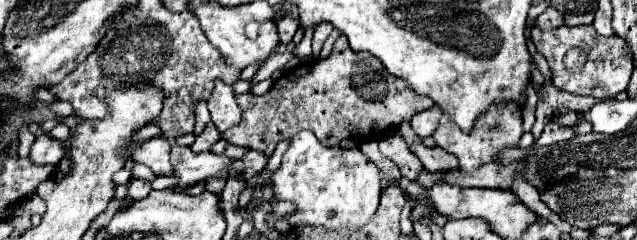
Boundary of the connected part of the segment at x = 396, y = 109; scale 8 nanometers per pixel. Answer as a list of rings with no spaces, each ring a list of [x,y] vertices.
[[[344,35],[336,39],[328,59],[300,63],[284,71],[262,97],[244,93],[236,99],[242,107],[242,119],[224,131],[222,139],[264,155],[272,155],[280,141],[296,135],[300,129],[312,129],[326,147],[334,147],[342,139],[354,139],[358,143],[380,141],[396,133],[404,121],[412,121],[416,113],[434,105],[428,97],[414,93],[406,81],[390,75],[370,53],[354,53]]]

